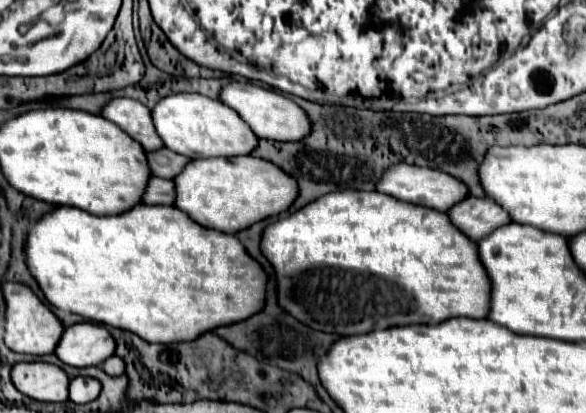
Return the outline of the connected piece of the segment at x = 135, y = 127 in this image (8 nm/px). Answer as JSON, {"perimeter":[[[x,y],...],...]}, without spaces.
{"perimeter":[[[124,97],[110,99],[100,109],[100,115],[116,123],[122,131],[126,131],[134,141],[138,141],[144,147],[144,151],[162,147],[160,137],[156,137],[156,131],[152,129],[150,109],[144,107],[140,101],[124,99]]]}

